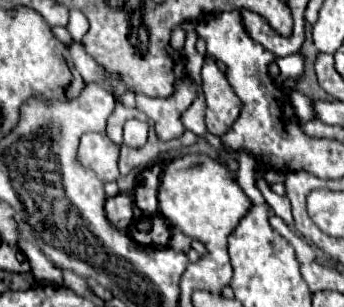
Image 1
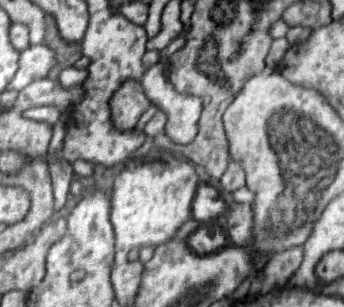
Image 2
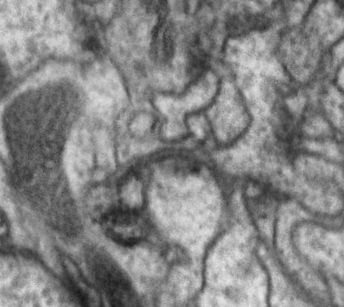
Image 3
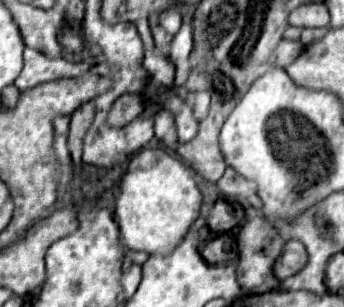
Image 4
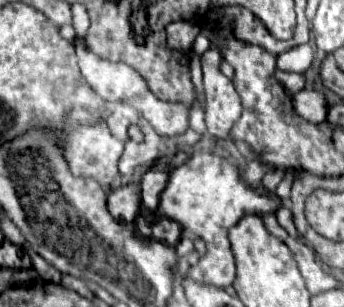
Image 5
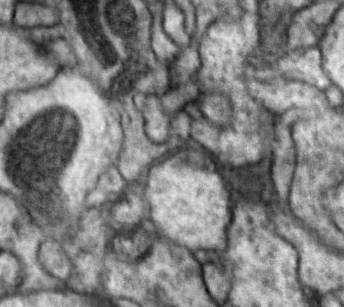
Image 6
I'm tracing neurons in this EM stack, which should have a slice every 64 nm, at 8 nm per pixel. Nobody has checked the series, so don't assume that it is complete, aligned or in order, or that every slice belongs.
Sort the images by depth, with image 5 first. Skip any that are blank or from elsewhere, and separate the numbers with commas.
5, 1, 3, 2, 6, 4

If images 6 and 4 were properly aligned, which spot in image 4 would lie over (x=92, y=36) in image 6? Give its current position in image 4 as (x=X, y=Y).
(x=251, y=36)

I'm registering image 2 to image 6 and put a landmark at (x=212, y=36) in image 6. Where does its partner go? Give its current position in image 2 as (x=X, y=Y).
(x=131, y=36)

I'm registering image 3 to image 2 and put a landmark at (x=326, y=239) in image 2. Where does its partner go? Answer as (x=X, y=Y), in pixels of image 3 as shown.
(x=1, y=200)

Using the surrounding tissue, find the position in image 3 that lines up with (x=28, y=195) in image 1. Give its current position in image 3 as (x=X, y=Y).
(x=22, y=160)

